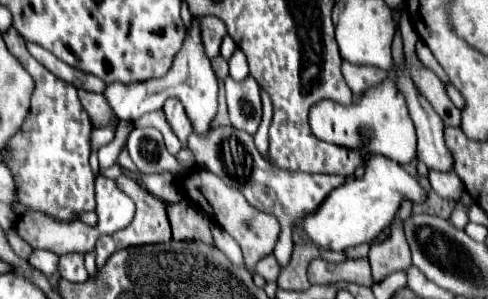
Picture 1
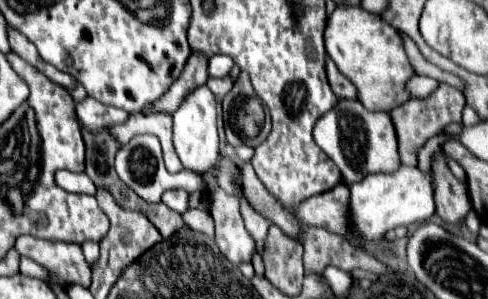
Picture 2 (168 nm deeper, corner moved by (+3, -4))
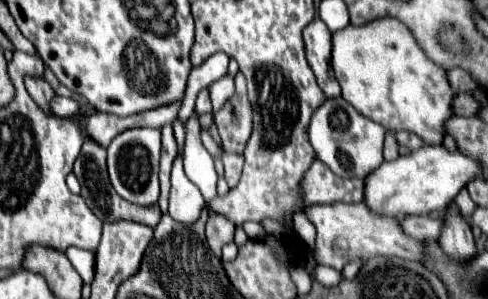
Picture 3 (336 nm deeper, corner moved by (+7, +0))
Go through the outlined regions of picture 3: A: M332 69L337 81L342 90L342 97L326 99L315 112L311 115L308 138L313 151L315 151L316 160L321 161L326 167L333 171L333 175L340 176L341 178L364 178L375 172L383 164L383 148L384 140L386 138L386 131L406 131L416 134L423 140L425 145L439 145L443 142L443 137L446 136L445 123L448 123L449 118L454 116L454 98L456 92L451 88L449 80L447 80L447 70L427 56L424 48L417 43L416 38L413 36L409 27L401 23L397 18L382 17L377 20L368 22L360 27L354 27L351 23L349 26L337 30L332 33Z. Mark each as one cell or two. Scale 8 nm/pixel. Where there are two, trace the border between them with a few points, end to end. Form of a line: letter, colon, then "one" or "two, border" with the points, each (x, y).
A: two, border (342, 97), (357, 111), (378, 123), (385, 131)

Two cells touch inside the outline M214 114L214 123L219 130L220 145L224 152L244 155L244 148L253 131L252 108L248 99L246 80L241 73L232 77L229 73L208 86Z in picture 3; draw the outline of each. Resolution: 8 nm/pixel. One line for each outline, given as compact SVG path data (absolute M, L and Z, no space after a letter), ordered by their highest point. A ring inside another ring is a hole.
M229 73L224 78L220 78L217 82L213 82L208 86L210 99L212 104L212 113L219 112L222 106L233 97L235 90L234 77Z
M241 73L234 77L233 97L214 113L224 152L244 155L244 148L253 131L252 108L248 99L246 80Z

